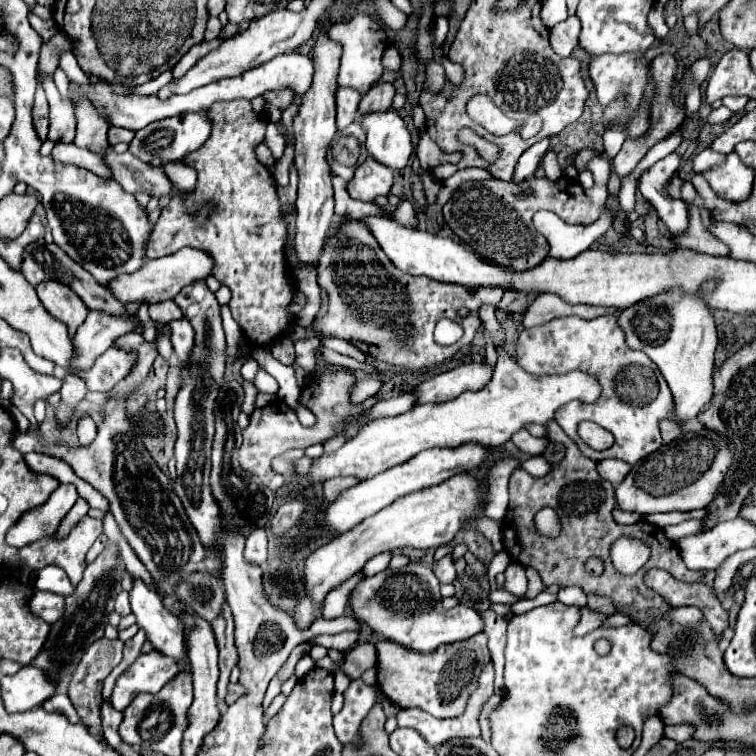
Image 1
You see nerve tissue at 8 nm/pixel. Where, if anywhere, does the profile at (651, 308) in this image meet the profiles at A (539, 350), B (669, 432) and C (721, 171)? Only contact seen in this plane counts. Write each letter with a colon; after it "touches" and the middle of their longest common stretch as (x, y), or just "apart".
A: touches (652, 361)
B: touches (678, 423)
C: apart

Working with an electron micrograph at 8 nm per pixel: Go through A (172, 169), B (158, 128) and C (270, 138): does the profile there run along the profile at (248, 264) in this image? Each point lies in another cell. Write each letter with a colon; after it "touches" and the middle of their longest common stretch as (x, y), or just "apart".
A: touches (196, 174)
B: touches (206, 140)
C: touches (265, 130)

